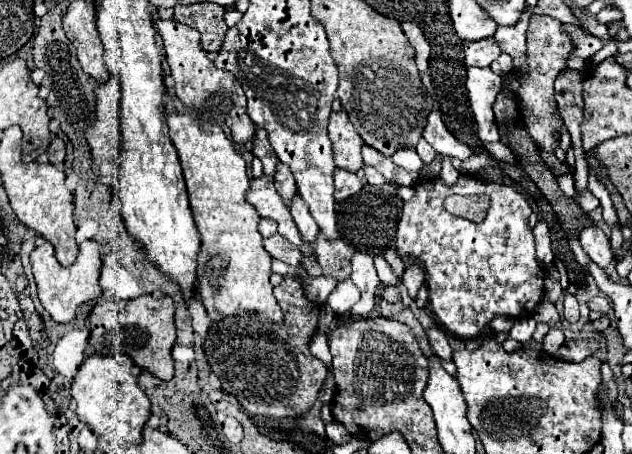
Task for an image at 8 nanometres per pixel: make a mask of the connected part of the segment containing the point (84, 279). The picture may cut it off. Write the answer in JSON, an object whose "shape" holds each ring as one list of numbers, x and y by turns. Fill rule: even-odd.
{"shape":[[45,241,43,245,39,245,31,253,31,265,33,265,33,275,35,275,35,283,37,283,39,301,57,323,73,321,75,313,77,313,77,307,81,303,93,301,93,299,103,295,103,289,99,287,99,273,101,273,103,261,101,261,101,245,97,241,83,241,79,245,77,261,71,267,61,267,55,259,53,245]]}

